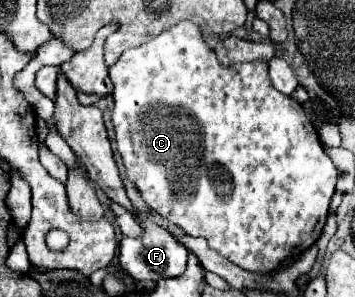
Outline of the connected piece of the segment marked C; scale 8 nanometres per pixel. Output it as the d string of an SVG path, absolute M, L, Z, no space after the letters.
M181 21L175 27L163 31L155 39L127 49L121 59L109 69L109 79L113 83L113 127L117 135L117 151L121 153L123 165L127 169L127 177L135 183L139 189L143 201L161 217L165 217L169 223L179 227L191 237L205 237L209 241L209 247L233 261L235 265L241 265L247 271L253 273L271 273L279 267L281 261L291 257L293 253L299 255L307 251L321 235L321 229L325 225L325 219L329 215L329 201L335 193L335 183L339 179L339 171L325 155L319 135L310 118L305 115L303 107L283 93L279 93L269 79L269 67L267 63L253 61L253 63L237 63L231 67L223 67L213 47L207 43L207 39L201 35L197 25L191 21Z

